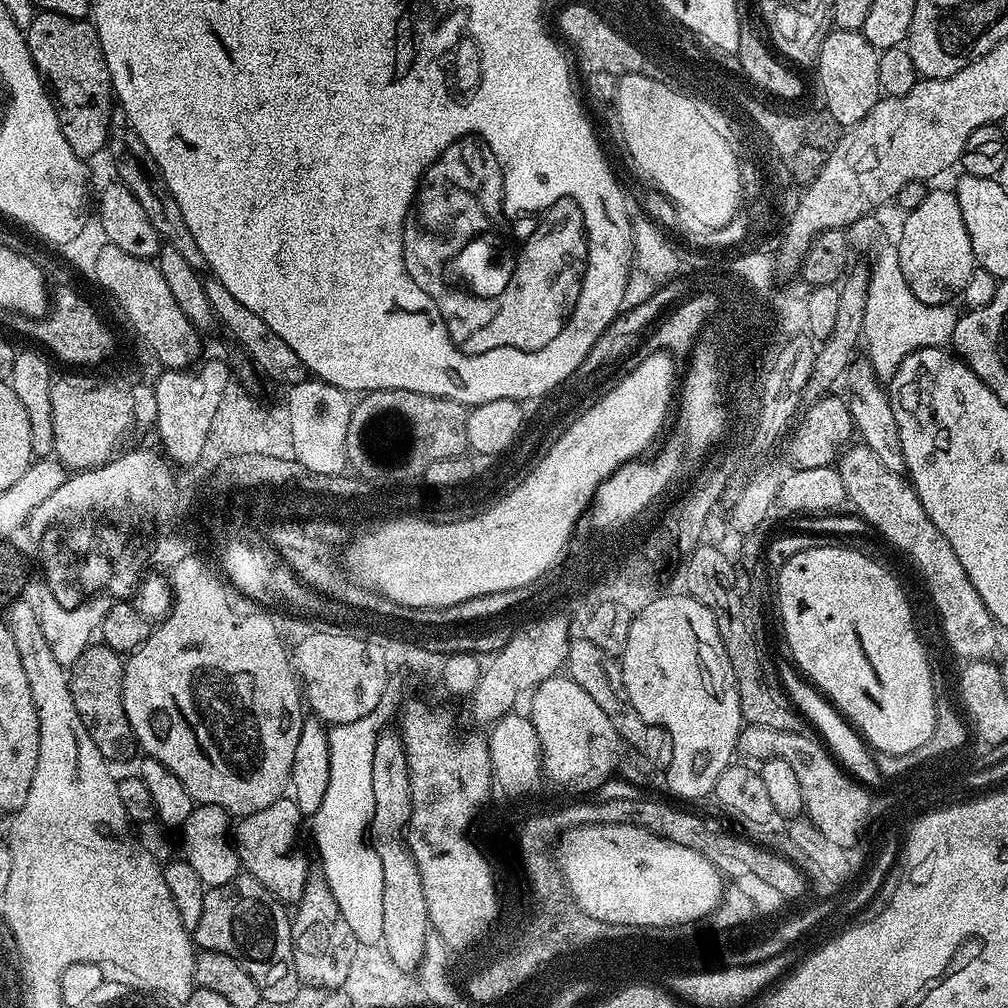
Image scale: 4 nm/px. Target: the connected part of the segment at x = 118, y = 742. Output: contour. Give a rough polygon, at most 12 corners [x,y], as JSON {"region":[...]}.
{"region":[[84,649],[68,689],[109,762],[138,748],[122,702],[121,653]]}

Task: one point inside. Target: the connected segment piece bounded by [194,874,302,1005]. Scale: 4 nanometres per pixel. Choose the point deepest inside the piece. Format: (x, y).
(241, 918)

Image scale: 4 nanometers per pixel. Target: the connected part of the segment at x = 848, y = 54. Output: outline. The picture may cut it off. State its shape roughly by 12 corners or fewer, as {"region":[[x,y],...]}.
{"region":[[832,30],[814,61],[841,126],[882,98],[880,53],[863,31]]}

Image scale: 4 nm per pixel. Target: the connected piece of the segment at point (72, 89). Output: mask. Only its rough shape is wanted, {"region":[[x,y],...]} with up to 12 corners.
{"region":[[37,11],[30,58],[70,150],[108,147],[114,93],[95,24]]}

